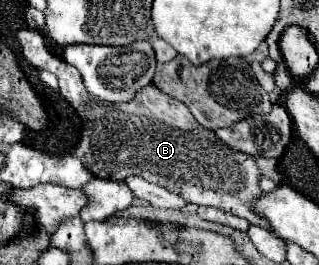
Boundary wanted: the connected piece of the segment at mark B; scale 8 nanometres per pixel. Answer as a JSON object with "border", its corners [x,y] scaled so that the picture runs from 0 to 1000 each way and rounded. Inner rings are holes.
{"border":[[[66,109],[53,147],[66,162],[72,215],[103,253],[147,260],[185,298],[191,358],[254,442],[254,532],[223,577],[248,592],[298,668],[386,683],[423,653],[455,683],[561,728],[592,766],[674,781],[705,804],[768,819],[787,849],[850,864],[831,826],[787,796],[787,758],[818,728],[799,592],[724,570],[724,555],[687,532],[668,494],[636,487],[567,381],[517,358],[486,321],[442,336],[423,374],[398,389],[310,381],[266,343],[254,283],[235,253],[154,200],[129,117]]]}

